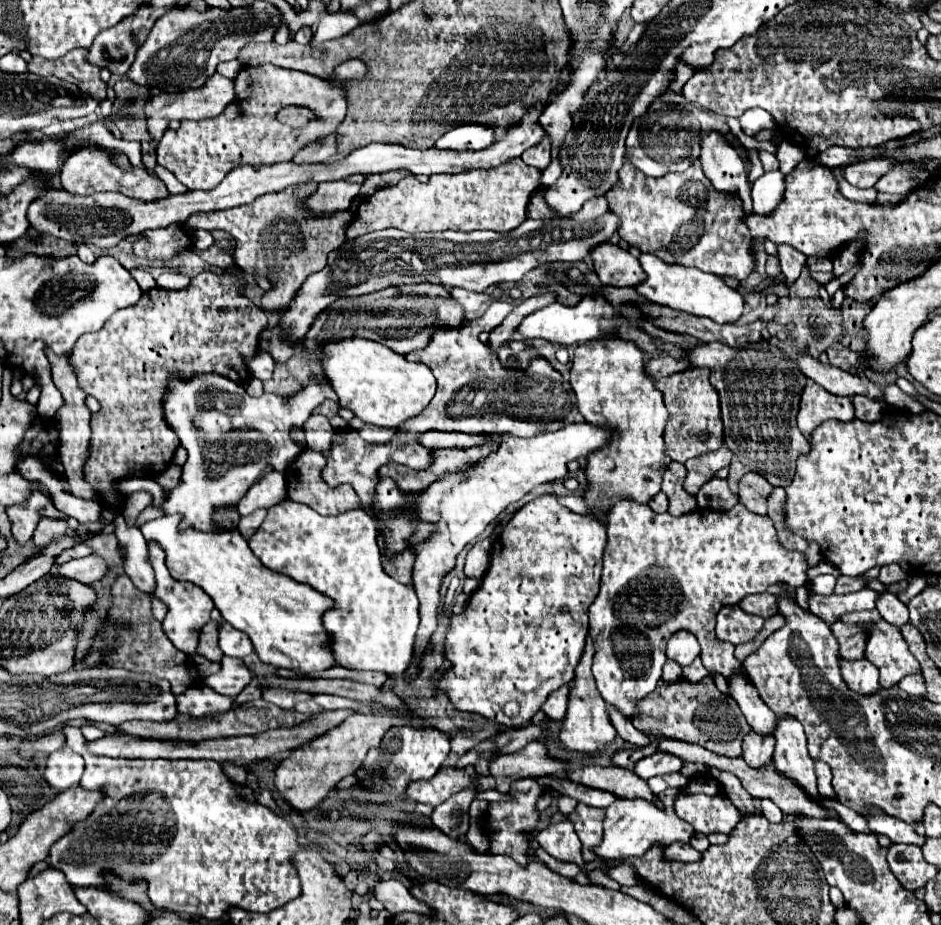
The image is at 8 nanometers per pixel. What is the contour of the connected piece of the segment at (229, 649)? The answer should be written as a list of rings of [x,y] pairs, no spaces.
[[[222,621],[220,629],[218,629],[218,645],[220,645],[222,653],[228,657],[246,657],[254,651],[254,645],[250,645],[248,635],[234,629],[226,621]]]

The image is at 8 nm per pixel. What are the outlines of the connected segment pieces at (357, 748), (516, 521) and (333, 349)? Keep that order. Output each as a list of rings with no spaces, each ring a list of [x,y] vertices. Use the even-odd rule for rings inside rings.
[[[400,709],[406,717],[382,717],[382,715],[362,715],[354,713],[344,723],[328,731],[326,735],[310,741],[304,747],[298,747],[288,753],[288,757],[276,769],[276,791],[290,803],[296,811],[308,811],[316,807],[336,785],[346,777],[352,775],[360,763],[364,761],[370,747],[378,747],[384,733],[394,725],[410,723],[410,711]]]
[[[556,495],[536,497],[516,511],[506,523],[496,547],[492,547],[490,569],[480,581],[480,587],[470,595],[468,607],[458,615],[450,615],[444,657],[452,667],[436,683],[436,691],[446,693],[458,711],[494,719],[510,729],[528,725],[546,697],[574,679],[574,669],[588,635],[588,607],[600,589],[604,547],[604,523],[592,515],[572,513],[558,503]],[[508,701],[520,703],[518,717],[508,717],[502,711]]]
[[[348,337],[330,345],[322,345],[322,369],[324,369],[324,377],[330,379],[332,389],[336,391],[336,395],[340,395],[340,405],[354,411],[356,417],[360,417],[364,423],[372,423],[378,427],[398,427],[400,423],[404,423],[410,417],[416,417],[434,397],[436,393],[436,381],[434,375],[430,373],[430,369],[422,363],[410,363],[406,361],[402,355],[394,353],[392,349],[388,349],[382,343],[376,341],[368,341],[362,337]]]

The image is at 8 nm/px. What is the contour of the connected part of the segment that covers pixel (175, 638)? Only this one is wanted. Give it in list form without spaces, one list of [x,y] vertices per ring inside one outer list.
[[[150,543],[148,549],[150,549],[152,567],[156,571],[156,595],[158,595],[158,599],[162,603],[168,605],[168,615],[166,615],[166,619],[162,623],[162,627],[166,631],[166,637],[174,643],[176,649],[180,649],[184,653],[196,653],[200,627],[210,621],[210,611],[214,609],[214,603],[200,587],[196,587],[192,583],[182,583],[182,581],[176,581],[176,579],[170,577],[168,569],[164,565],[164,551],[158,545]]]

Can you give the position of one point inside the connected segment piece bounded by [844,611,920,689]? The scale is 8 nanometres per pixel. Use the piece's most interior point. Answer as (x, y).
(886, 649)

